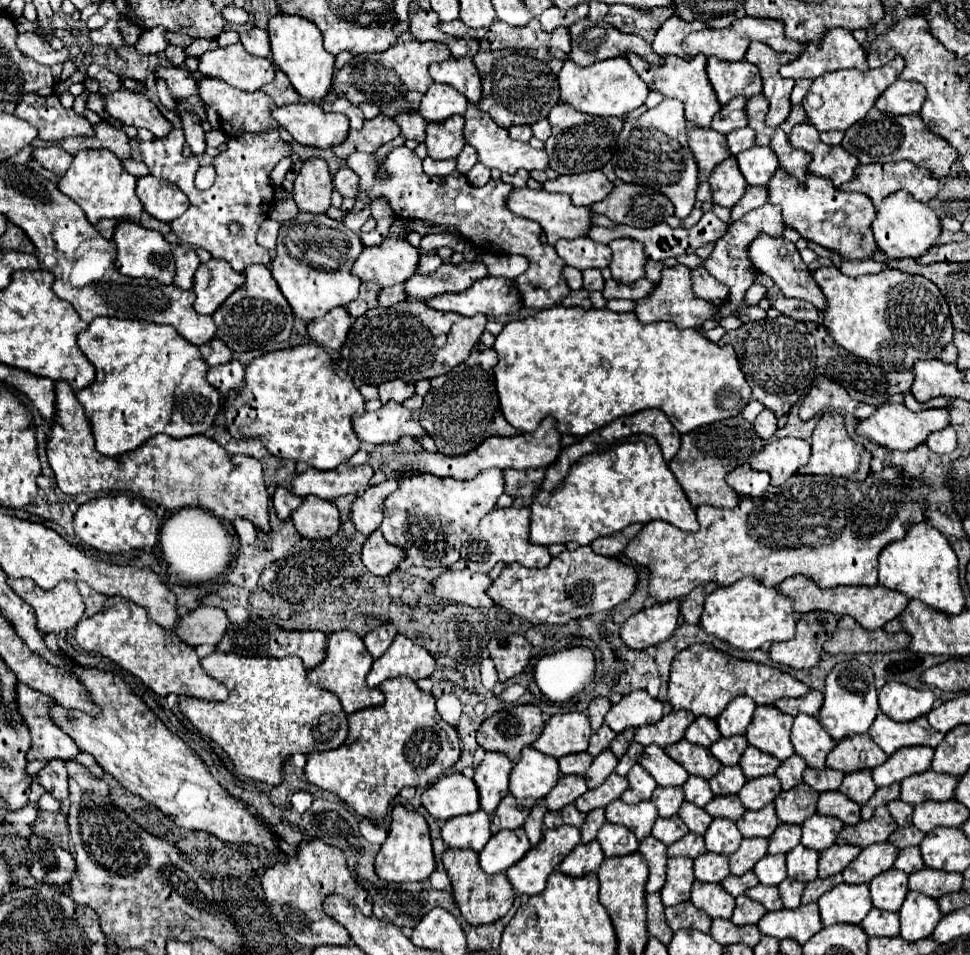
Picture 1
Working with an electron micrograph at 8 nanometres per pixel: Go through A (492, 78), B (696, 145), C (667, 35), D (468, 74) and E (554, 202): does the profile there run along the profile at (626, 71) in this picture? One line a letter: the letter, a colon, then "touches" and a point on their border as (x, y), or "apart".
A: touches (558, 81)
B: apart
C: apart
D: apart
E: apart

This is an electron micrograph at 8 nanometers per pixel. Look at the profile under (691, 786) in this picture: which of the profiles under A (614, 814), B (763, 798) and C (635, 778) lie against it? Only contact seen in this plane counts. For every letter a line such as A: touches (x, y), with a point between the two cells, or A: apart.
A: apart
B: apart
C: apart

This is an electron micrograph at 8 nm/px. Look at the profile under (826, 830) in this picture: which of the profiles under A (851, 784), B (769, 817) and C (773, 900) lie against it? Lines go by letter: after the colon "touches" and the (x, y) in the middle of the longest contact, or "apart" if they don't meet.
A: apart
B: apart
C: apart

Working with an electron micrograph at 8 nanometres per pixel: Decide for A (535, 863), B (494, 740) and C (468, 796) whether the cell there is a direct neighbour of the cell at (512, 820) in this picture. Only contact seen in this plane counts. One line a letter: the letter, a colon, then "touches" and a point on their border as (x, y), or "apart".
A: apart
B: apart
C: apart

